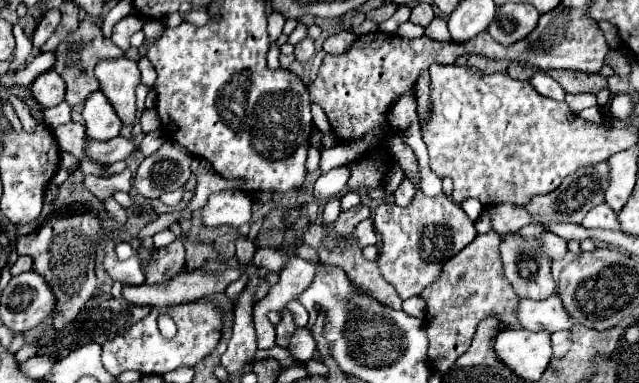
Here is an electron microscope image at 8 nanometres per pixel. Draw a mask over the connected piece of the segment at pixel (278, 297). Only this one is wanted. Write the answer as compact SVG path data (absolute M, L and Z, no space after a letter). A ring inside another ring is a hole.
M294 257L280 271L278 283L274 283L268 295L256 303L254 319L256 319L256 337L258 349L274 347L274 325L268 325L268 311L282 311L290 301L298 301L298 297L308 289L314 275L314 263L300 261L294 263Z

